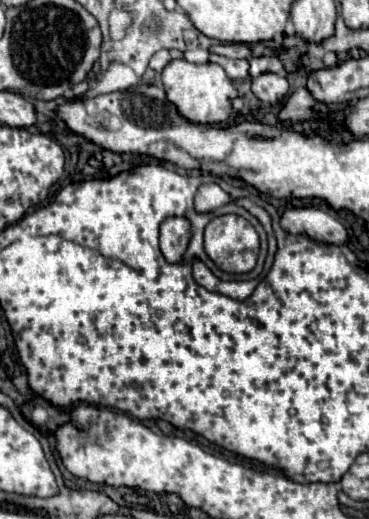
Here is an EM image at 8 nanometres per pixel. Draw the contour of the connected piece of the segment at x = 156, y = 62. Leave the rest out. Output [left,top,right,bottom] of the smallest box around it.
[150,50,170,72]

